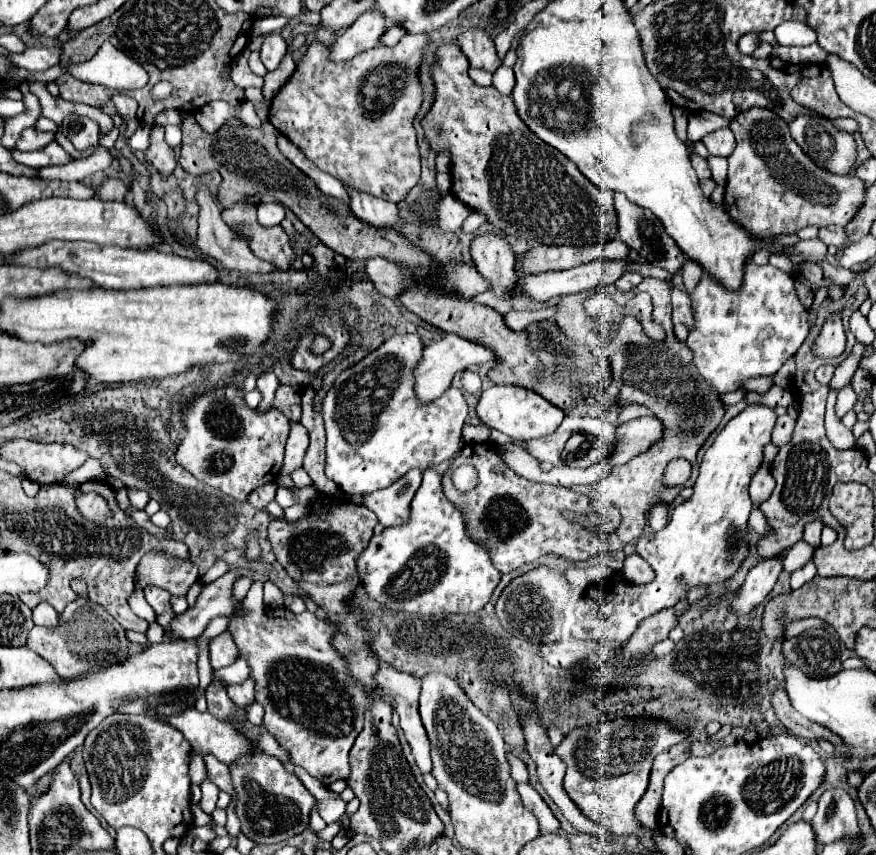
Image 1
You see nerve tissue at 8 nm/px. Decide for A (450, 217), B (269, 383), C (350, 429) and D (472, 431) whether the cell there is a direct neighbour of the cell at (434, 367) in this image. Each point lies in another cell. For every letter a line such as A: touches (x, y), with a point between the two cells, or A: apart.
A: apart
B: apart
C: touches (413, 382)
D: apart

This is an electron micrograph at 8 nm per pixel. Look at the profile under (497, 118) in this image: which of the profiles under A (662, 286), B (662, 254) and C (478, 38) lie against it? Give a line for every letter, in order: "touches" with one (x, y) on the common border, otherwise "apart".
A: apart
B: touches (616, 215)
C: touches (464, 55)

